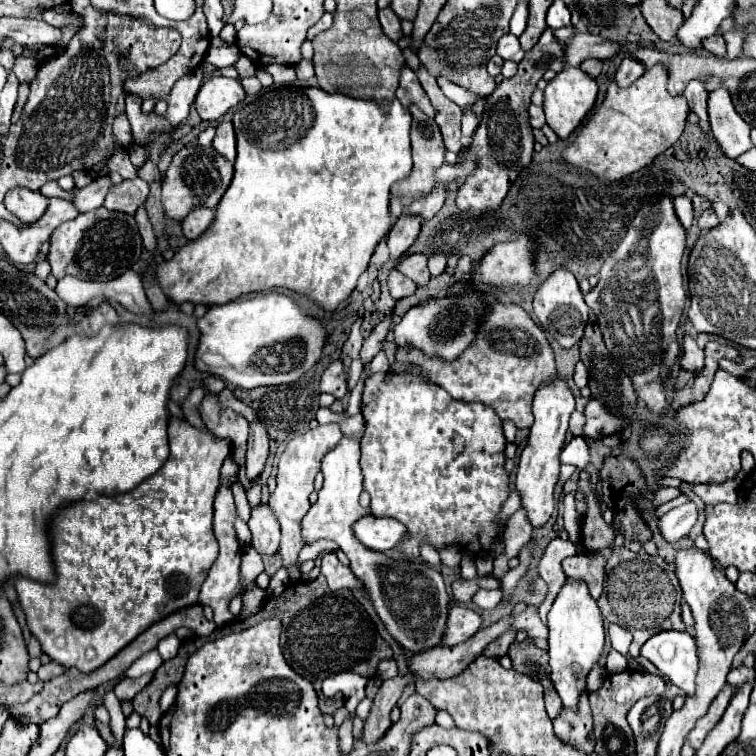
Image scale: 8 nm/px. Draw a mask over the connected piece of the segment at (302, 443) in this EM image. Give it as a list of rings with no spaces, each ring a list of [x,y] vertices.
[[[336,422],[332,424],[324,424],[324,426],[316,426],[308,432],[304,432],[302,436],[296,436],[288,442],[286,450],[280,456],[278,462],[278,474],[276,474],[276,490],[274,494],[270,494],[268,500],[268,508],[274,512],[274,516],[280,522],[280,530],[282,530],[282,538],[280,538],[280,558],[282,558],[282,566],[288,570],[290,580],[300,580],[302,578],[302,570],[298,564],[298,554],[304,548],[304,538],[302,538],[302,518],[306,516],[306,512],[310,510],[310,502],[308,496],[314,490],[314,476],[320,472],[320,460],[326,454],[326,450],[330,450],[330,446],[334,446],[334,442],[338,442],[338,438],[342,436],[340,426]]]

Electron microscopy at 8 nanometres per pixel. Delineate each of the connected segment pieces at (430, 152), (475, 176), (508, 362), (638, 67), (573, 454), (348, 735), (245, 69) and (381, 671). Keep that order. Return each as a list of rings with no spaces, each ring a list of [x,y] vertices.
[[[412,106],[410,112],[412,112],[410,138],[412,138],[414,170],[410,178],[394,186],[392,194],[400,198],[422,198],[434,190],[436,172],[444,164],[446,148],[438,124],[422,110],[418,110],[418,106]]]
[[[550,28],[542,34],[536,46],[526,52],[522,62],[518,64],[518,74],[512,78],[504,78],[496,86],[496,90],[484,98],[484,110],[480,116],[480,124],[474,132],[474,140],[470,148],[462,154],[462,158],[474,158],[476,168],[466,176],[464,184],[456,192],[458,210],[472,214],[496,210],[506,198],[514,178],[518,178],[522,168],[532,162],[534,134],[526,110],[530,106],[530,96],[536,90],[538,80],[548,68],[556,72],[562,70],[562,44],[552,36]]]
[[[490,300],[490,314],[486,316],[486,322],[482,322],[482,330],[478,332],[474,346],[470,346],[470,350],[466,350],[466,354],[456,362],[426,358],[416,350],[398,350],[396,360],[420,366],[430,376],[430,382],[442,386],[456,400],[492,406],[502,420],[514,420],[518,428],[532,426],[534,386],[538,386],[542,378],[550,378],[556,370],[554,354],[542,328],[534,324],[520,306],[500,304],[496,300]]]
[[[628,54],[628,56],[624,56],[624,60],[622,60],[622,64],[620,64],[614,80],[620,86],[630,86],[630,82],[634,82],[636,78],[640,78],[642,74],[644,74],[644,64],[638,58],[634,58],[634,56]]]
[[[582,436],[572,438],[568,444],[563,447],[560,453],[561,464],[570,464],[576,466],[578,470],[586,468],[590,462],[590,448],[588,442]]]
[[[346,718],[344,724],[340,726],[340,742],[342,742],[344,752],[352,750],[352,740],[354,740],[354,736],[352,736],[352,720]]]
[[[244,54],[241,55],[234,67],[238,71],[240,78],[248,78],[248,76],[254,76],[254,74],[256,74],[254,62],[250,62]]]
[[[386,660],[384,664],[378,666],[378,676],[382,680],[390,680],[390,678],[396,678],[398,676],[398,668],[396,668],[396,662],[394,660]]]

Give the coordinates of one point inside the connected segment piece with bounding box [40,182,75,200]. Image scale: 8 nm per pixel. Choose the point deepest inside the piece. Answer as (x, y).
(50, 189)

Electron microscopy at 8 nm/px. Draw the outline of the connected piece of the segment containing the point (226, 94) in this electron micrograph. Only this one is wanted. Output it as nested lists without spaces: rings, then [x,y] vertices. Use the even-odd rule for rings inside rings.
[[[212,76],[208,78],[196,96],[196,110],[202,120],[220,120],[232,106],[240,104],[246,98],[244,86],[238,78]]]

